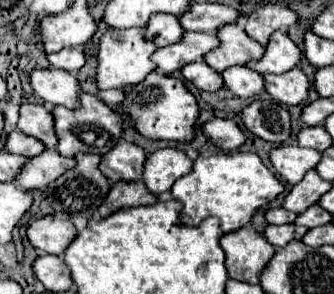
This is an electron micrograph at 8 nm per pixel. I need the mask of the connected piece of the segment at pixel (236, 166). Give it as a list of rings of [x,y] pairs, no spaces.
[[[220,153],[212,157],[200,155],[194,161],[192,173],[180,177],[174,187],[172,195],[184,205],[182,223],[188,227],[196,227],[200,221],[208,217],[218,217],[220,227],[224,233],[232,233],[248,225],[254,213],[266,207],[284,191],[284,185],[276,179],[276,175],[262,163],[256,153]]]

